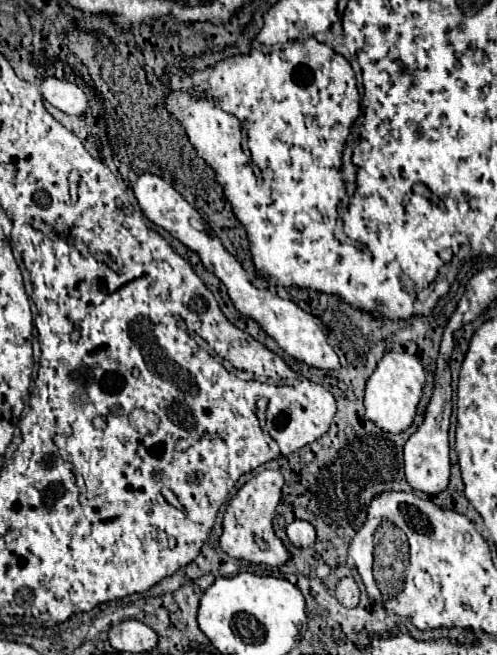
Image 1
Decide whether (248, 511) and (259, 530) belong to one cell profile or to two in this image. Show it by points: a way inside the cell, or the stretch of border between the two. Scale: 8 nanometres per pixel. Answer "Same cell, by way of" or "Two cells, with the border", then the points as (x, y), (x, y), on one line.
Same cell, by way of (251, 521)

